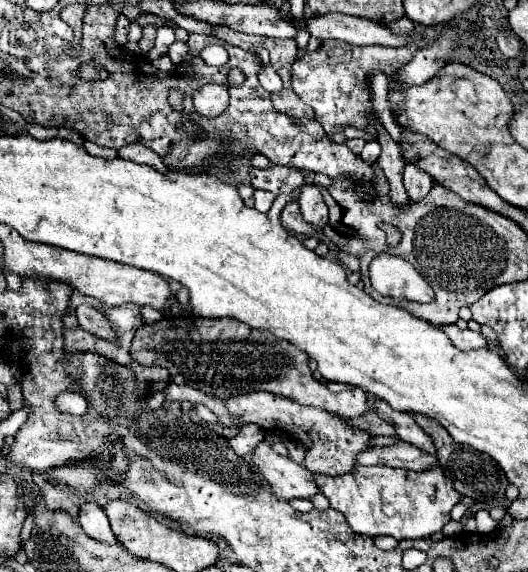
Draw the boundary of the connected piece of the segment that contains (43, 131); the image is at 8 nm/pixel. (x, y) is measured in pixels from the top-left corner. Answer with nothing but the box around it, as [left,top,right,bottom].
[27,124,61,140]

